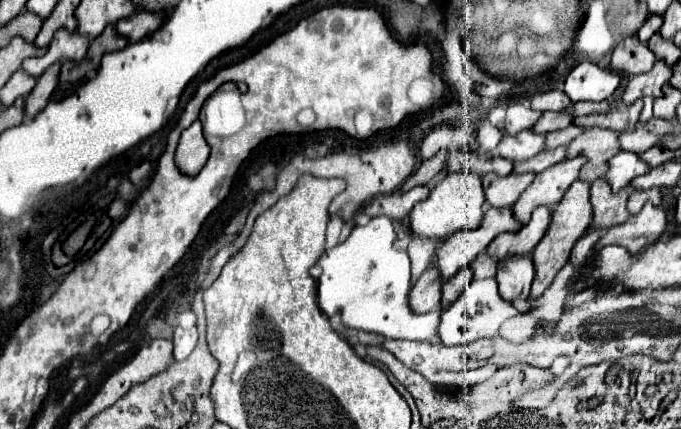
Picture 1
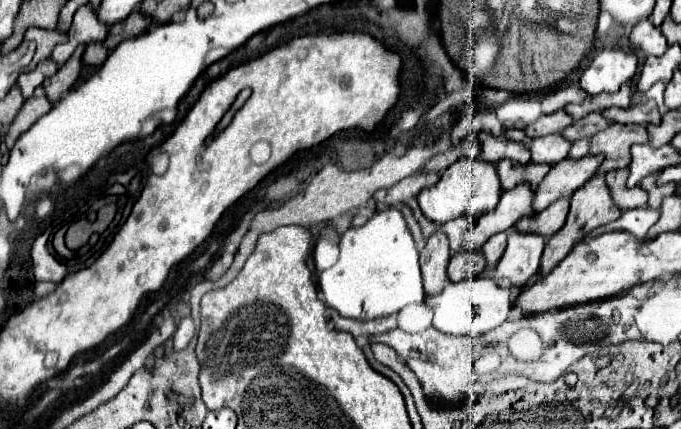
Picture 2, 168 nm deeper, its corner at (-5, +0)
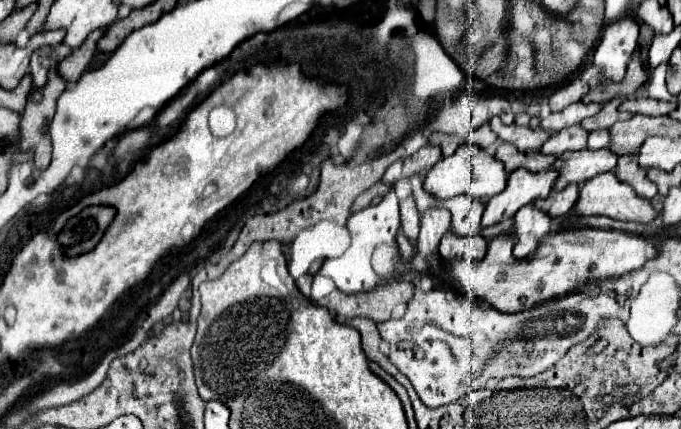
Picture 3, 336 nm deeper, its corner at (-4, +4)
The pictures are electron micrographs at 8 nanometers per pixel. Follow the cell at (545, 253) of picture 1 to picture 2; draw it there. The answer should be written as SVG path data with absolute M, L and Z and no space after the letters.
M596 174L592 176L582 188L578 188L572 198L570 198L570 212L568 212L568 218L566 218L566 224L546 242L546 248L544 248L544 254L542 254L542 262L540 262L540 274L546 276L550 274L550 270L554 266L558 266L560 260L564 260L564 256L570 254L572 246L582 240L586 234L590 234L594 228L602 226L602 224L608 224L612 220L616 220L620 216L620 210L614 206L612 198L610 198L610 192L608 192L608 186L604 182L604 176Z

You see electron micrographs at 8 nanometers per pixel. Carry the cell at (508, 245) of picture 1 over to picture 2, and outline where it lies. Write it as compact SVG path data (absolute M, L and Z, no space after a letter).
M560 198L558 202L550 204L546 210L534 214L532 218L518 220L514 224L514 230L518 230L518 232L536 232L538 236L550 238L564 226L568 206L570 206L570 202L566 198Z

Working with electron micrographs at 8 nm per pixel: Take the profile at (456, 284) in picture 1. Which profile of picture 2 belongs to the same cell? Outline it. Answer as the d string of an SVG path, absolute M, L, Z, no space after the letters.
M460 250L458 254L454 254L450 258L450 264L448 264L448 278L450 282L458 282L458 280L470 280L470 278L476 278L484 272L486 268L486 262L484 262L484 256L482 252L474 250Z

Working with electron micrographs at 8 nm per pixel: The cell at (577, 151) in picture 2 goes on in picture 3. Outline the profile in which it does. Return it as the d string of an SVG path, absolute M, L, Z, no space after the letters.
M595 130L595 132L589 134L587 148L591 148L591 150L599 150L599 148L609 148L609 146L611 146L609 130Z

